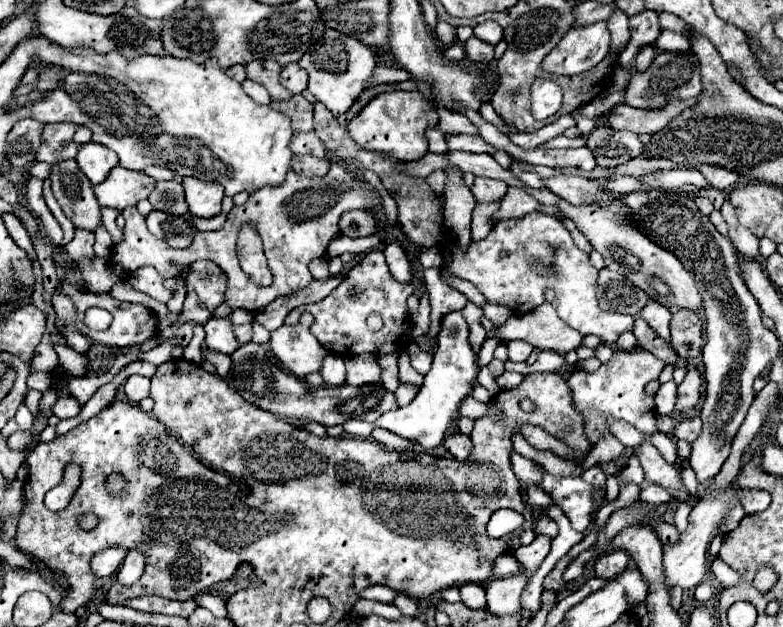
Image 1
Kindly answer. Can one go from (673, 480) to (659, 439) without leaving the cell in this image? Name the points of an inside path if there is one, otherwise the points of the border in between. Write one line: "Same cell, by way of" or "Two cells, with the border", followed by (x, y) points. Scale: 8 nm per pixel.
Two cells, with the border (646, 440), (649, 441), (660, 451), (660, 454), (664, 457), (664, 460), (668, 462), (668, 464), (678, 465)

